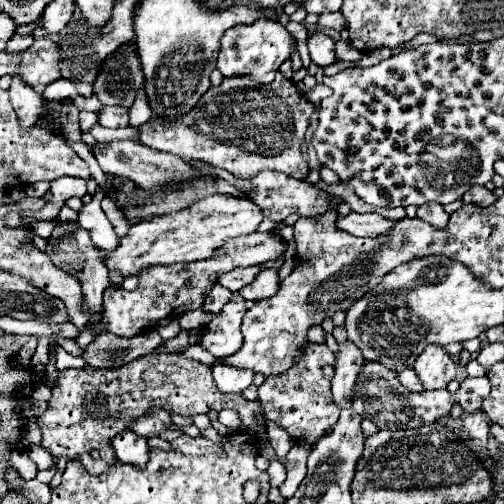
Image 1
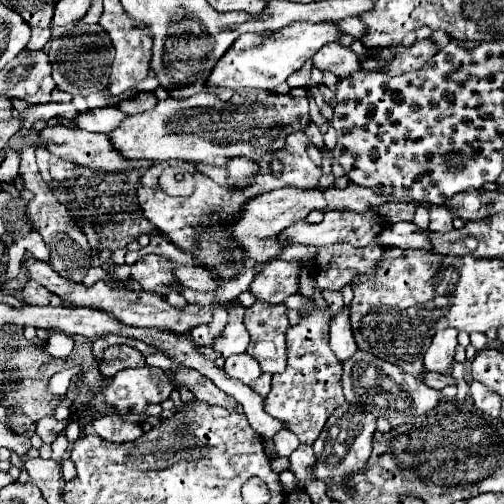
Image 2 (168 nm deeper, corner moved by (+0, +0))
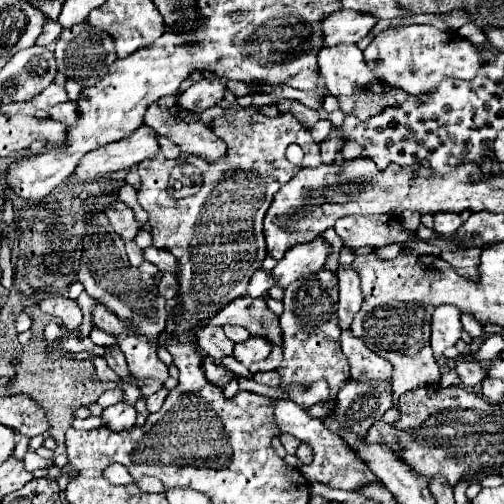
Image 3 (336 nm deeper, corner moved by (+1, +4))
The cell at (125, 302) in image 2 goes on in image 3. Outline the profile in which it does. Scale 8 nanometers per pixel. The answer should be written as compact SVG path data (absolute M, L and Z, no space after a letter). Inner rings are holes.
M242 296L236 298L234 302L228 302L222 310L218 310L218 314L210 316L204 320L204 324L208 326L226 326L226 324L234 324L234 326L242 326L246 328L252 336L266 336L272 342L282 344L282 332L278 326L278 316L274 316L268 308L266 302L262 298L252 298L250 296Z

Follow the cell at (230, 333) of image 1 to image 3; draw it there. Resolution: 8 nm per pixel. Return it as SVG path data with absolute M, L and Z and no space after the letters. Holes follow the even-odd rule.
M224 326L224 332L232 342L246 342L250 338L250 332L242 326Z

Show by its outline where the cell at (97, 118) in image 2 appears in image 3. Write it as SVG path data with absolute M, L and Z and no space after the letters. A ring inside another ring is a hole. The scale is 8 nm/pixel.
M68 100L68 102L62 102L62 104L56 104L50 112L48 112L50 118L54 120L60 120L64 122L66 126L72 126L80 120L80 114L78 114L78 108L76 108L76 102Z

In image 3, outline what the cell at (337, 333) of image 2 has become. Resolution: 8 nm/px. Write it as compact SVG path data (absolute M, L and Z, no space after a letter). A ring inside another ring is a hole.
M338 268L338 284L340 284L340 300L338 300L338 326L340 330L350 330L350 322L354 314L360 310L362 294L360 294L360 280L358 274L348 268Z

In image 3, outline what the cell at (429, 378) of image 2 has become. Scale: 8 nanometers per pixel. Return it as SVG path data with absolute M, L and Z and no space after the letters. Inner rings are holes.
M458 362L456 374L460 376L462 384L468 386L468 388L480 384L486 378L486 372L484 372L484 368L478 362Z

